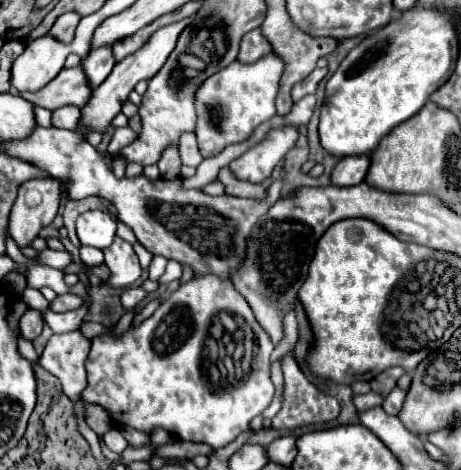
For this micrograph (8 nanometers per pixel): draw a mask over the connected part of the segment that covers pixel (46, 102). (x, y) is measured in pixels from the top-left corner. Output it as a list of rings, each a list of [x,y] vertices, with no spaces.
[[[76,66],[76,68],[64,68],[54,78],[54,82],[46,84],[46,88],[42,88],[40,92],[26,92],[24,98],[48,110],[56,110],[66,104],[76,104],[82,108],[90,98],[90,92],[92,88],[82,66]]]

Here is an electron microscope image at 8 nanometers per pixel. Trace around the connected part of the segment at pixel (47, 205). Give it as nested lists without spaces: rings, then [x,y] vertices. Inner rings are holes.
[[[42,178],[42,180],[30,180],[22,184],[16,204],[10,212],[10,224],[8,234],[18,244],[18,248],[26,248],[32,244],[32,240],[38,236],[38,232],[48,226],[60,206],[60,182],[54,178]],[[26,190],[40,192],[40,204],[28,204]]]

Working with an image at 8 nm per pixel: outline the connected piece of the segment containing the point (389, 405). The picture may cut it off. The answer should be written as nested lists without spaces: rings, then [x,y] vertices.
[[[394,388],[386,398],[384,398],[384,404],[382,404],[382,408],[388,412],[388,414],[398,414],[400,412],[400,408],[402,408],[402,402],[404,402],[404,396],[406,396],[406,392],[404,390],[400,390],[400,388]]]

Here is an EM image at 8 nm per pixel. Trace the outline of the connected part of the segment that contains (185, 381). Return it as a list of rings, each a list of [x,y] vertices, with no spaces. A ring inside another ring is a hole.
[[[216,274],[198,276],[180,284],[180,288],[174,290],[140,326],[130,328],[120,338],[98,336],[92,340],[92,350],[86,362],[88,388],[82,394],[82,400],[104,406],[116,426],[128,424],[144,432],[164,428],[180,440],[186,436],[190,442],[206,442],[212,448],[222,448],[240,432],[248,430],[248,422],[262,414],[272,402],[272,350],[274,346],[270,338],[262,332],[248,302],[234,284]],[[234,314],[246,320],[246,326],[254,334],[252,358],[258,348],[258,368],[252,368],[242,380],[228,374],[228,354],[222,350],[226,346],[220,346],[220,340],[224,340],[224,334],[228,332],[224,318],[234,318]]]

